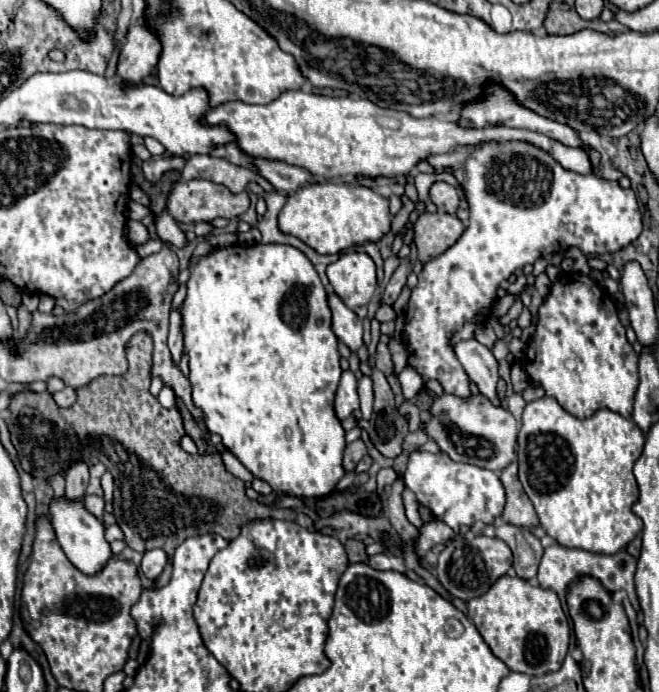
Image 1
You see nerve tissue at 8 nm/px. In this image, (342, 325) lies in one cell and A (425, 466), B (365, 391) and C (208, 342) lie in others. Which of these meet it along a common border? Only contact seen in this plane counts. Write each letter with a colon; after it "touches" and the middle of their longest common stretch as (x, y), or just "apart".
A: apart
B: apart
C: touches (330, 318)

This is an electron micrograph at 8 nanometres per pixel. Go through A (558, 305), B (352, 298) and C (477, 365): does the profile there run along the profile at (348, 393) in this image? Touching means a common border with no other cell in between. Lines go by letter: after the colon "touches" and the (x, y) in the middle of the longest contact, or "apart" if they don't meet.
A: apart
B: apart
C: apart

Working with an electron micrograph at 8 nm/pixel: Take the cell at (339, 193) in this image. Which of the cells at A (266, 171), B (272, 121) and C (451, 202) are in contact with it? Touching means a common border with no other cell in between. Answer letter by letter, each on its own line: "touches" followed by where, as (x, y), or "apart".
A: touches (301, 186)
B: touches (330, 179)
C: apart

